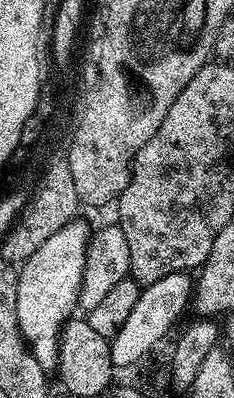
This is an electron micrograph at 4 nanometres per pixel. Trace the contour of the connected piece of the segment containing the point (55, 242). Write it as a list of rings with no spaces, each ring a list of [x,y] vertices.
[[[76,218],[61,230],[57,230],[57,234],[51,235],[17,272],[19,329],[31,353],[48,374],[56,371],[56,364],[59,361],[60,332],[79,308],[79,291],[85,270],[87,246],[91,243],[93,235],[92,229],[87,229],[81,220]]]

